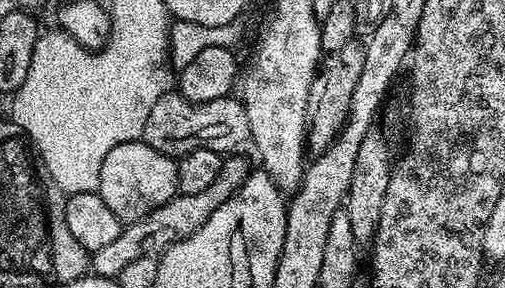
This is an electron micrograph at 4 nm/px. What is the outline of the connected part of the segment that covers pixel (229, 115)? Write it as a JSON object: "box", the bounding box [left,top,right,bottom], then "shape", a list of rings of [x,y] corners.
{"box":[143,92,251,159],"shape":[[[179,92],[164,94],[146,119],[143,141],[173,159],[181,154],[189,154],[203,146],[209,146],[221,156],[231,155],[241,149],[243,142],[251,139],[250,120],[246,116],[246,108],[239,97],[229,96],[210,100],[209,102],[191,102]]]}

